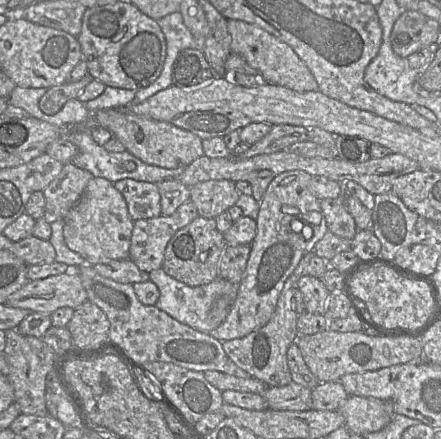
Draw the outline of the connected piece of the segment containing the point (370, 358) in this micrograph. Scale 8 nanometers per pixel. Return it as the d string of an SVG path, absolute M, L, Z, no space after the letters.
M325 330L299 336L296 343L306 365L320 383L338 381L346 374L376 371L393 365L417 362L424 357L421 338L408 336L369 336L362 331Z

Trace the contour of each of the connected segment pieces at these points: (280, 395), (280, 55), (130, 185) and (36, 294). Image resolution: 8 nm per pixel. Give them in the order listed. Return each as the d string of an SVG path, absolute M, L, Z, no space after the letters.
M293 381L280 387L268 386L262 395L269 409L305 411L311 408L312 390Z
M228 20L228 32L231 36L231 54L241 56L249 66L256 69L263 82L283 86L297 92L318 90L318 84L305 63L294 50L262 28L241 20Z
M125 178L113 184L123 195L127 203L128 213L133 221L162 215L159 183Z
M68 266L62 274L28 281L9 295L5 304L31 312L52 313L60 307L76 309L86 301L87 293L79 276Z

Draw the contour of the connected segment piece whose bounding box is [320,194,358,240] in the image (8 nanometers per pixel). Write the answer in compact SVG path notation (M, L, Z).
M343 194L336 199L321 199L320 206L328 230L338 237L353 240L358 228L353 216L343 203Z

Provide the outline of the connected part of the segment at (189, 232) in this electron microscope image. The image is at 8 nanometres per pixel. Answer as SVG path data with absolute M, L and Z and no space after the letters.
M197 216L169 240L161 268L186 285L208 284L218 277L219 261L226 245L223 234L217 230L215 219Z

